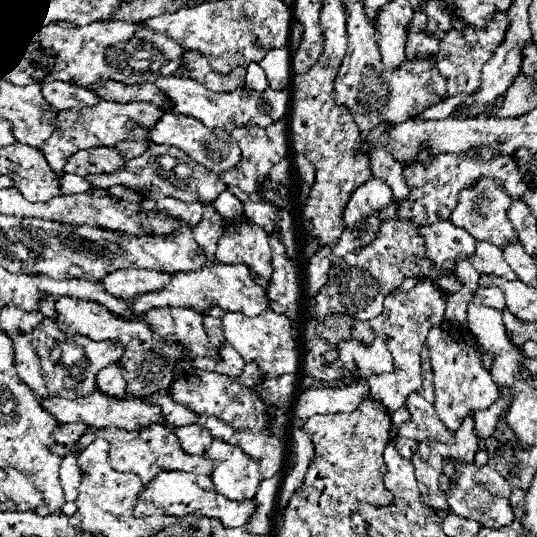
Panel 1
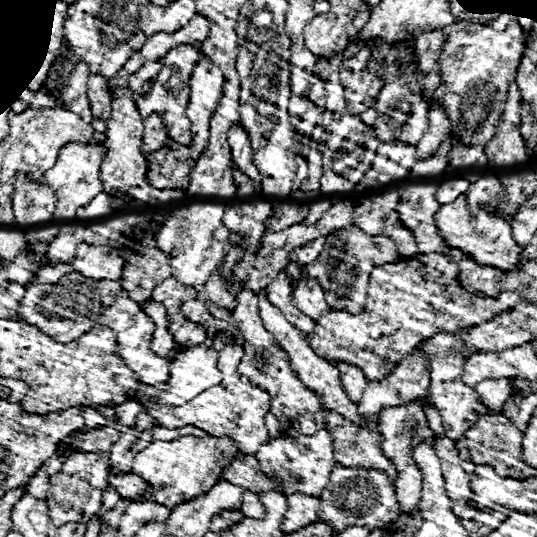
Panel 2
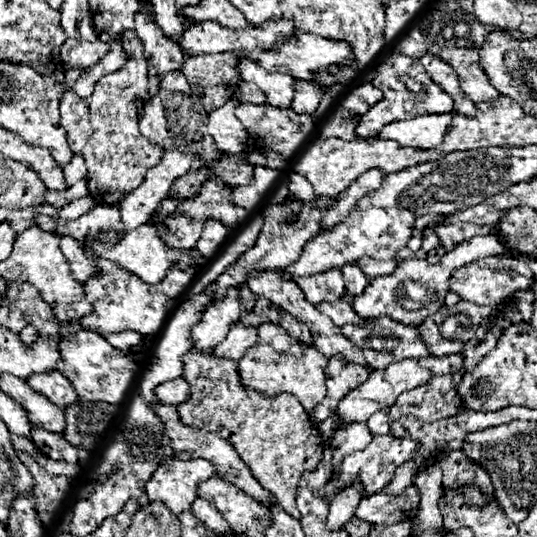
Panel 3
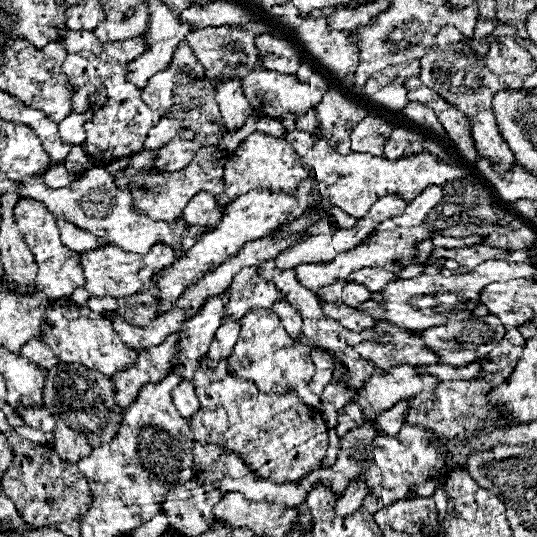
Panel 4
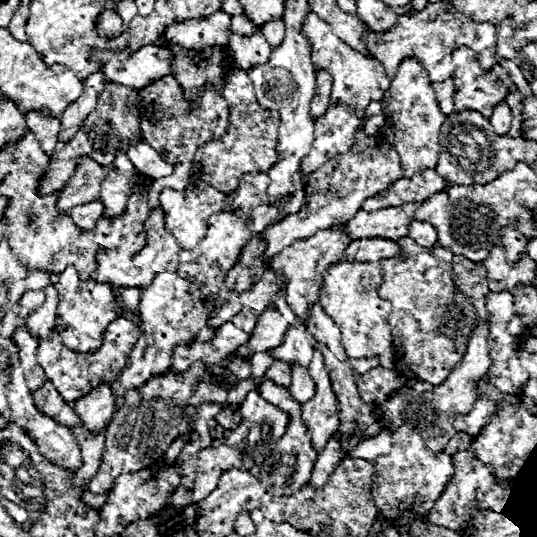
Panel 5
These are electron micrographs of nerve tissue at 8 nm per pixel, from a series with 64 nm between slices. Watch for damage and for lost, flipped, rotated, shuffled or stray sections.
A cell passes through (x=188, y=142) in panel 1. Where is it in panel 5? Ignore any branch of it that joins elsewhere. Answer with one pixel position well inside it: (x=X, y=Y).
(x=319, y=414)

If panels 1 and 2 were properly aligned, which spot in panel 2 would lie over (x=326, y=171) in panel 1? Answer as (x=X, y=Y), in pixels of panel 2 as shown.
(x=360, y=323)

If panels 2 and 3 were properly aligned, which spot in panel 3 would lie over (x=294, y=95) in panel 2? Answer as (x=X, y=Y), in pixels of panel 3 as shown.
(x=446, y=217)

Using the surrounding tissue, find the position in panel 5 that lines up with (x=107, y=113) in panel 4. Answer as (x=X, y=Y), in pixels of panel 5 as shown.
(x=198, y=49)

